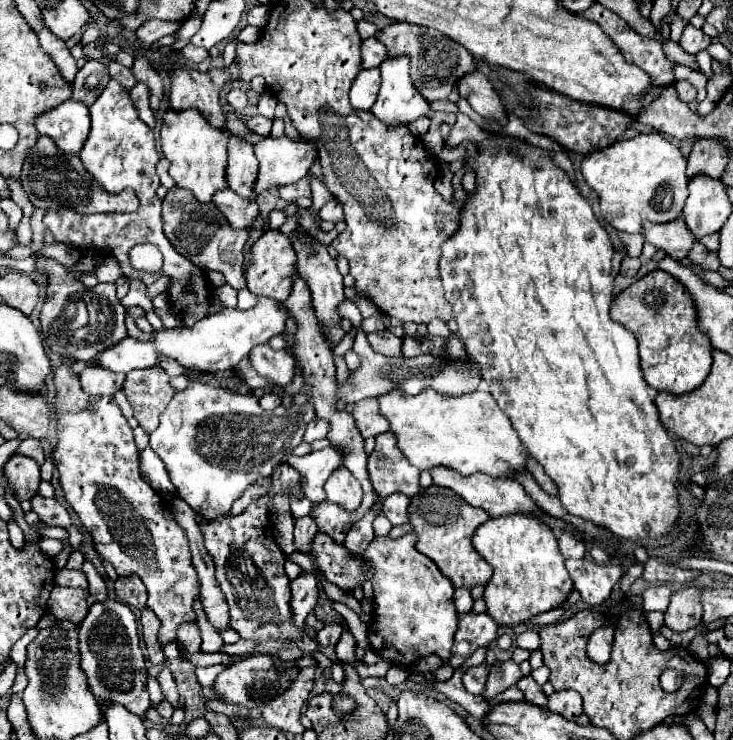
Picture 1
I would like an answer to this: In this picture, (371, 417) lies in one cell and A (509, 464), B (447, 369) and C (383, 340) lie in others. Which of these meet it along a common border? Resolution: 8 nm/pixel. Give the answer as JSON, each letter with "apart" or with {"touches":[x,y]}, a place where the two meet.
{"A":{"touches":[381,414]},"B":{"touches":[365,398]},"C":"apart"}

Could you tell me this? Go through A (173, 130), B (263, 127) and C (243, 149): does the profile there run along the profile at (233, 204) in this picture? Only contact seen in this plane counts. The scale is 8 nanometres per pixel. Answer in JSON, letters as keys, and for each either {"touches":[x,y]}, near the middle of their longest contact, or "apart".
{"A":{"touches":[216,192]},"B":"apart","C":{"touches":[241,196]}}

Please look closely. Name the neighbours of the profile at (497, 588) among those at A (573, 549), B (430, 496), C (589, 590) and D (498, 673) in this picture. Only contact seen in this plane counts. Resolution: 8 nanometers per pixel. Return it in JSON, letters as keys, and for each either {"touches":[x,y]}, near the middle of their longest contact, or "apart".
{"A":{"touches":[558,549]},"B":{"touches":[481,554]},"C":{"touches":[568,573]},"D":"apart"}

